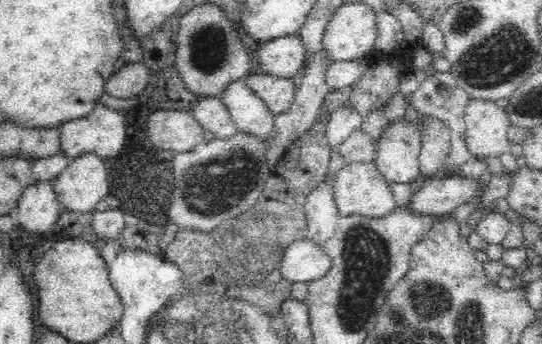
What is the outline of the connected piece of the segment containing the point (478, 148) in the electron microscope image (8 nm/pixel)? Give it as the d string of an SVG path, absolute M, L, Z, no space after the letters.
M471 99L464 112L465 142L476 159L499 158L508 152L507 115L495 101Z

